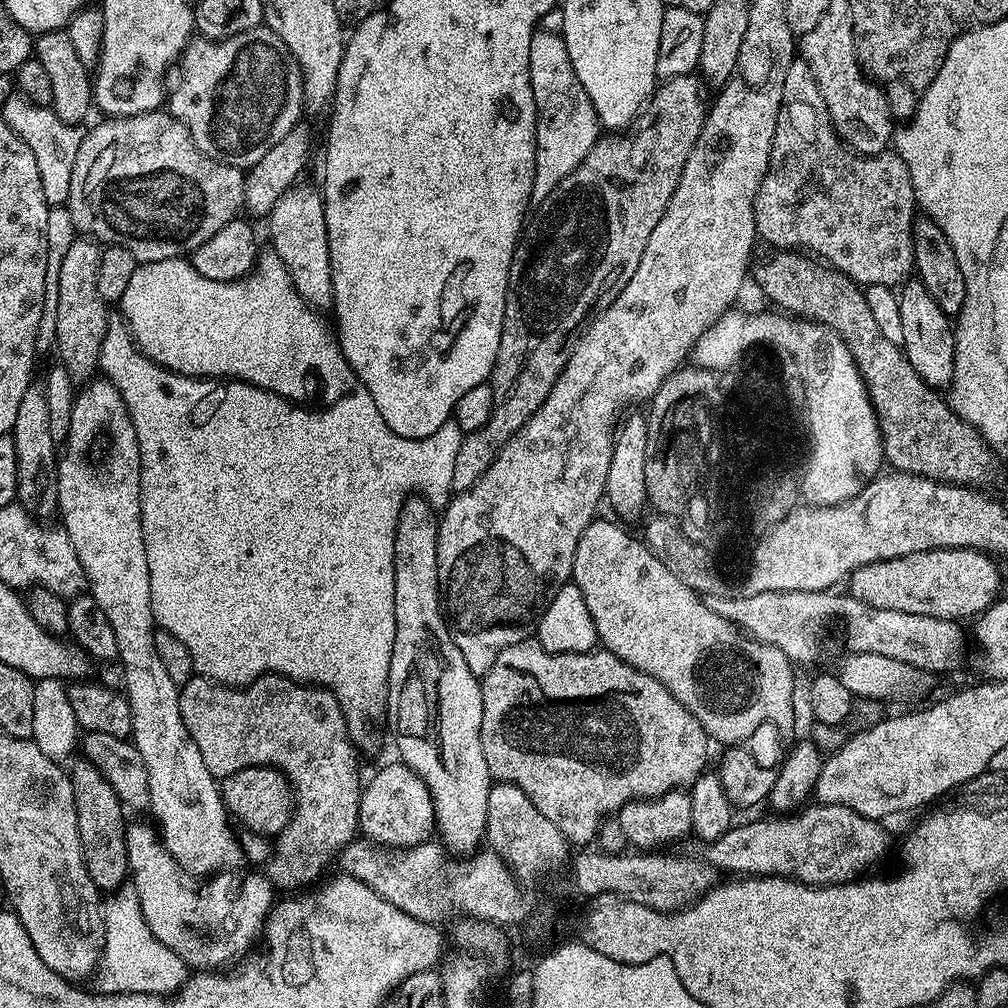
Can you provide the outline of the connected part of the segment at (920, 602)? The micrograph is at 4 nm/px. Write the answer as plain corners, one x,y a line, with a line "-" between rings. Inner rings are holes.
939,548
938,550
930,550
929,552
915,552
914,554
906,554
902,558
890,558
889,560
879,560
873,564
867,564
861,568
855,568
850,574
850,594
854,598
858,598
862,602
866,602
875,608
882,610
902,610
906,614
922,614
930,618
938,618
939,620
955,620
957,622
963,621
963,616
972,616
971,618
979,617
981,614
987,612
991,604
996,603
1000,592
1000,572
996,569
996,564
991,555
983,550
974,548

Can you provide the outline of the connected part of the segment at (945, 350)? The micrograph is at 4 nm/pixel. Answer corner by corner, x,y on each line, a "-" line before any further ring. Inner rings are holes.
912,278
899,289
900,292
900,336
899,343
910,366
922,378
922,382
933,390
944,390
951,385
955,370
954,324
938,306
923,280

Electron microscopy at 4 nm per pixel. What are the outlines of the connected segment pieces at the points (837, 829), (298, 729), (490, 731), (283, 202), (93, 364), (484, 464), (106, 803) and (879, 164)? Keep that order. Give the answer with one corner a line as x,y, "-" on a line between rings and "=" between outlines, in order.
819,802
809,803
807,806
801,807
795,814
789,815
787,818
772,818
776,820
752,820
749,824
737,823
726,834
722,834
722,838
717,840
709,840
703,845
704,852
702,858
709,866
714,869
726,871
726,874
743,874
745,877
749,876
787,876
795,878
801,884
809,886
823,886
826,884
846,884
849,880
855,880
863,877
884,855
888,852
888,832
884,829
885,825
879,820
871,820
862,814
858,814
854,810
850,810
841,804
821,804
=
275,674
258,676
253,684
244,687
217,684
215,680
206,680
203,676
193,675
192,678
186,681
180,688
180,709
182,710
182,722
186,722
186,730
194,738
198,750
202,750
204,765
206,766
206,770
210,770
212,776
223,778
243,768
276,768
288,779
288,783
292,785
292,794
294,797
292,817
288,825
280,832
279,836
275,837
274,858
269,859
266,864
266,875
273,889
292,888
288,890
300,890
305,886
311,885
313,882
319,881
321,879
319,876
324,872
324,866
330,860
335,861
340,853
343,852
344,847
357,839
360,826
360,793
362,791
362,779
360,780
360,772
356,769
357,749
354,747
352,740
348,737
346,718
342,714
342,706
338,702
336,695
328,691
327,688
305,686
298,680
291,680
288,676
278,676
=
529,638
522,642
514,642
514,646
506,646
498,658
494,658
494,666
480,680
482,690
482,754
486,757
488,773
493,781
502,784
518,786
562,830
564,837
576,846
588,846
595,841
597,832
600,831
600,823
613,814
619,813
622,806
626,806
632,800
650,800
654,796
661,796
673,790
684,790
693,784
705,771
708,760
708,744
710,738
702,730
698,718
662,686
650,674
640,672
634,666
622,662
615,654
607,650
593,650
591,652
579,652
578,654
554,654
541,646
539,640
=
304,182
290,187
274,202
274,210
266,217
268,236
272,239
271,251
282,258
292,279
294,290
313,308
326,310
332,308
334,282
330,266
330,246
326,230
324,197
319,191
307,188
=
78,238
70,246
58,273
58,306
54,309
56,316
56,348
60,351
59,363
72,376
73,381
88,382
97,375
100,367
100,351
106,342
108,329
109,305
98,294
98,262
101,245
91,238
=
696,74
679,76
678,78
670,78
663,81
653,92
652,98
648,101
644,111
636,117
634,123
627,131
623,134
601,135
596,145
590,150
590,154
586,154
586,158
582,158
580,165
570,174
566,174
566,178
562,178
562,182
558,182
558,186
554,186
554,190
545,200
541,200
535,205
536,213
534,213
534,208
520,237
520,242
516,246
516,253
510,266
510,278
508,279
508,289
506,290
506,314
502,322
502,342
498,342
498,358
494,362
494,370
490,377
492,393
496,403
490,418
486,422
486,426
482,426
477,432
467,433
462,446
458,446
458,459
454,461
453,489
472,488
474,482
478,482
478,478
482,478
482,474
486,474
486,470
490,470
490,466
494,462
496,455
502,450
502,446
506,446
509,438
539,410
542,402
546,402
546,398
550,394
558,374
562,374
562,370
570,358
573,341
583,333
586,325
597,313
612,303
612,298
616,295
621,285
630,282
630,278
634,278
634,270
638,270
638,262
642,262
642,250
646,250
646,242
650,242
650,234
654,234
654,226
658,226
658,218
662,218
662,214
678,186
678,178
682,178
682,170
686,166
686,158
690,158
690,150
694,150
694,142
698,142
700,137
700,131
704,125
706,115
706,100
704,104
703,87
705,88
705,85
702,83
701,77
=
80,758
70,768
71,790
74,793
74,808
78,819
79,845
87,873
97,891
110,894
119,891
128,878
128,859
124,842
124,807
104,776
87,760
=
803,58
793,59
790,70
786,74
782,106
778,110
778,126
774,130
774,142
770,150
770,162
766,174
760,183
760,189
754,202
754,222
756,235
761,241
773,244
776,250
803,250
813,257
819,258
827,267
836,269
837,272
846,274
861,286
867,284
896,284
900,286
913,275
914,272
914,246
912,245
912,225
918,219
918,205
914,186
910,182
910,170
906,170
906,162
895,152
889,150
880,152
876,156
862,156
849,148
839,136
836,135
830,114
826,110
826,102
816,85
814,74

